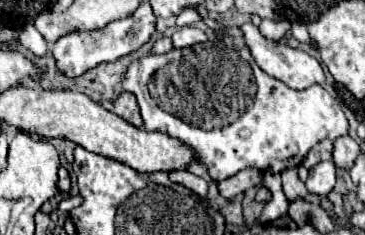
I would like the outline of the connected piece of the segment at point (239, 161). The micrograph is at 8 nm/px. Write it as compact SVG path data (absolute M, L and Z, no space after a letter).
M195 44L183 50L171 50L161 56L149 54L145 58L145 66L143 66L143 60L131 62L125 74L125 80L121 84L121 90L133 92L137 96L145 130L163 132L171 138L177 138L185 146L189 146L195 158L209 170L209 176L213 180L231 178L239 170L245 170L245 168L257 168L261 172L281 174L287 168L299 166L303 158L307 156L307 152L323 138L335 140L347 134L349 122L341 106L321 84L309 86L307 90L293 90L285 86L281 80L265 74L255 64L253 56L249 54L245 46L243 46L243 52L239 46L231 46L219 54L215 46Z

